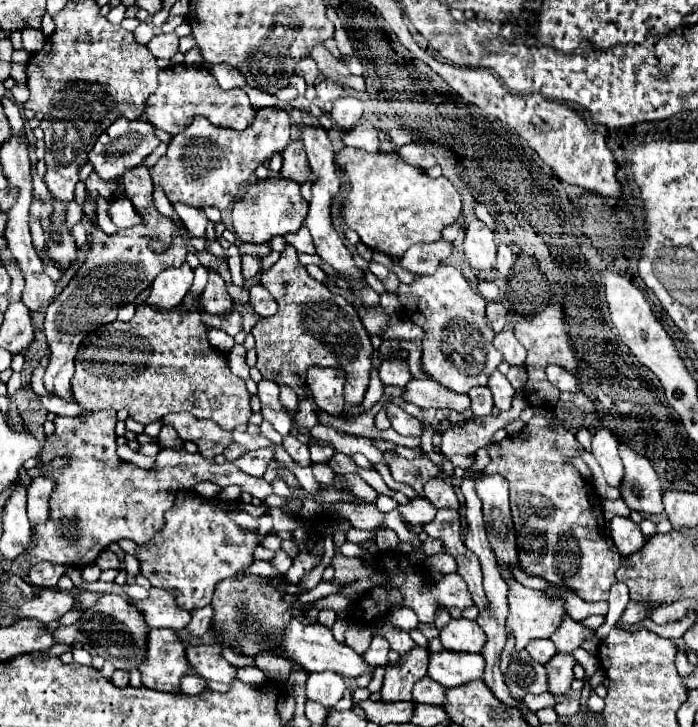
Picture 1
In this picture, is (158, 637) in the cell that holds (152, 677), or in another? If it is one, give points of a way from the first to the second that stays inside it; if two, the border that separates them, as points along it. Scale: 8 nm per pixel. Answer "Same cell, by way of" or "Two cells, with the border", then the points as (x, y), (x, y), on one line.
Same cell, by way of (157, 657)

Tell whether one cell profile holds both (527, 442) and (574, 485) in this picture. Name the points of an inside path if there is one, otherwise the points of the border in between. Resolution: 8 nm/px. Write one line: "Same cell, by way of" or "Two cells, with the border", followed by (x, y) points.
Same cell, by way of (547, 466)

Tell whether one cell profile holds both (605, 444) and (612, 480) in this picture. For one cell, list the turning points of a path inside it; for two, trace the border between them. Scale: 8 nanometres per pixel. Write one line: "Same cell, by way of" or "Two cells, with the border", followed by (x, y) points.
Same cell, by way of (611, 462)

